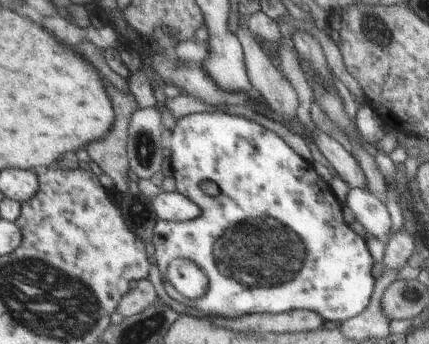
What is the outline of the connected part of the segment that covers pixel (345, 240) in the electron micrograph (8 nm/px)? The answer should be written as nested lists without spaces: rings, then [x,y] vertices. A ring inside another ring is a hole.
[[[224,112],[214,113],[196,113],[184,115],[177,120],[175,128],[169,132],[169,148],[168,148],[168,163],[166,167],[170,168],[172,175],[176,181],[176,188],[179,193],[187,196],[192,202],[195,202],[201,214],[189,221],[180,221],[175,223],[159,219],[154,228],[154,236],[152,243],[155,246],[156,264],[160,269],[163,286],[169,296],[175,301],[183,302],[184,304],[206,312],[206,314],[217,315],[218,317],[236,318],[236,316],[244,316],[244,314],[262,314],[262,312],[270,312],[270,314],[280,314],[280,312],[288,312],[300,308],[300,310],[312,310],[317,312],[324,320],[330,322],[344,322],[351,319],[353,316],[360,314],[370,302],[373,288],[375,285],[374,276],[372,275],[372,266],[374,266],[374,253],[368,247],[364,238],[358,235],[354,230],[350,229],[350,225],[345,221],[343,215],[342,204],[336,199],[336,196],[331,192],[330,186],[313,170],[313,165],[302,159],[278,134],[266,129],[254,120],[249,120],[242,116],[232,115]],[[204,180],[212,180],[218,184],[220,194],[218,196],[209,196],[200,189],[200,182]],[[268,218],[276,218],[280,224],[272,224]],[[174,259],[188,259],[197,264],[207,276],[209,285],[206,292],[195,298],[194,301],[189,301],[184,298],[166,278],[166,268]]]

